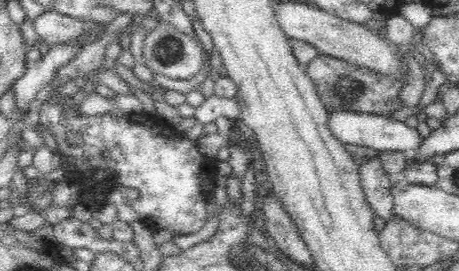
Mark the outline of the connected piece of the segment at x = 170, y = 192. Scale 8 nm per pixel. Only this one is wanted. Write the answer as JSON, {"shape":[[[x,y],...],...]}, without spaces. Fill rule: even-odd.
{"shape":[[[60,90],[52,91],[43,102],[39,110],[39,123],[54,136],[60,156],[88,158],[92,166],[84,171],[76,170],[68,173],[68,183],[72,183],[72,185],[76,185],[80,189],[78,190],[78,195],[80,196],[76,200],[72,200],[72,204],[67,207],[54,207],[52,205],[53,193],[57,188],[58,182],[55,182],[48,191],[41,192],[38,182],[35,182],[36,180],[29,181],[30,192],[28,192],[28,199],[30,206],[34,205],[36,210],[43,212],[48,223],[54,226],[72,217],[72,210],[78,204],[83,204],[92,209],[101,208],[109,204],[108,195],[114,190],[123,191],[128,188],[134,188],[134,190],[138,190],[140,196],[129,205],[132,206],[132,210],[138,214],[140,220],[144,221],[148,228],[168,230],[172,236],[182,236],[197,233],[205,226],[209,218],[207,218],[205,209],[207,202],[202,196],[202,192],[204,192],[202,190],[202,181],[204,177],[211,174],[212,164],[200,153],[191,139],[186,136],[180,138],[178,132],[174,132],[172,128],[158,126],[158,124],[154,124],[154,120],[150,120],[146,116],[140,116],[137,113],[131,113],[123,117],[114,117],[114,115],[110,114],[98,115],[95,113],[92,116],[82,116],[78,113],[78,109],[74,109],[69,112],[69,115],[66,115],[64,108],[66,108],[66,102],[68,102],[69,98],[56,99],[58,94],[60,94]],[[68,131],[77,132],[82,136],[83,142],[80,146],[74,147],[66,141],[65,135]],[[107,169],[114,173],[114,178],[108,179],[108,182],[99,182],[98,179],[95,179],[95,173],[106,171]]]}

